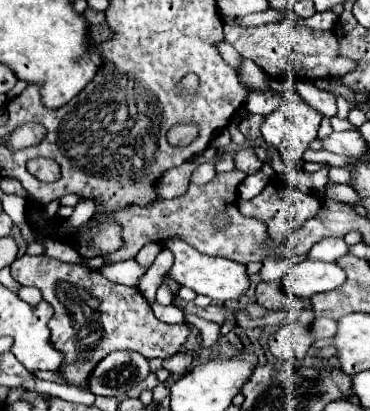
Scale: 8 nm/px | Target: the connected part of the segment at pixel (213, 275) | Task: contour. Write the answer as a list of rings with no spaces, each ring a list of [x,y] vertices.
[[[168,240],[166,248],[176,256],[172,270],[168,272],[174,280],[178,280],[182,286],[188,286],[192,290],[196,290],[198,294],[210,296],[212,300],[218,302],[232,302],[232,300],[240,300],[246,290],[250,288],[250,278],[246,274],[246,266],[226,260],[226,258],[212,258],[212,256],[204,256],[200,252],[196,252],[188,242],[180,242],[180,240]]]

